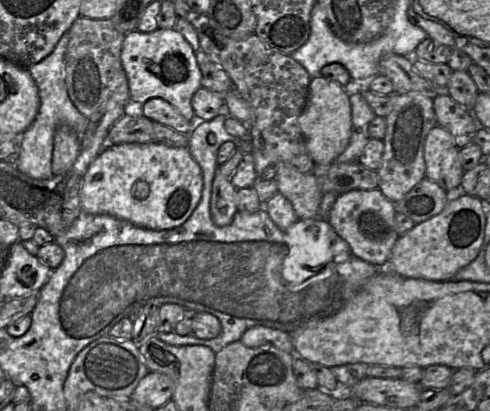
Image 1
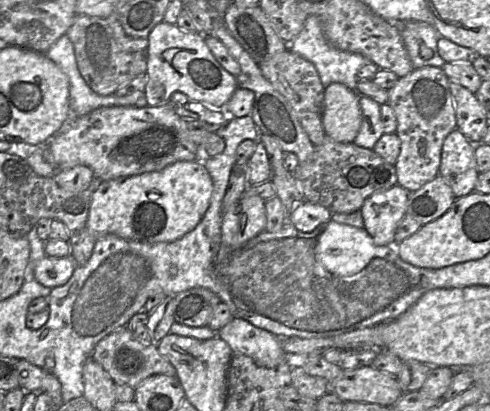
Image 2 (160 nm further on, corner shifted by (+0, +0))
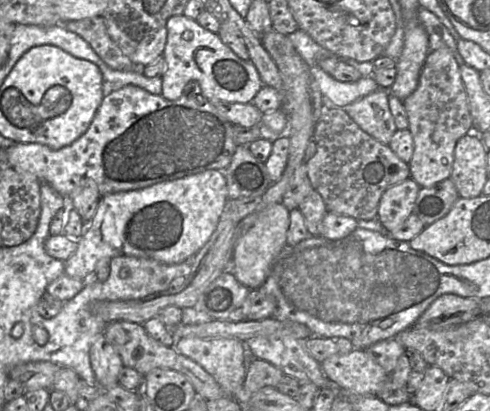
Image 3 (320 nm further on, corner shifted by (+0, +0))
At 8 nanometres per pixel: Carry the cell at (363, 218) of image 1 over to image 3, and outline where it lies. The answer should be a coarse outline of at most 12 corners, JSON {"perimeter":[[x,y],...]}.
{"perimeter":[[411,178],[381,196],[377,219],[387,232],[412,213],[420,186]]}

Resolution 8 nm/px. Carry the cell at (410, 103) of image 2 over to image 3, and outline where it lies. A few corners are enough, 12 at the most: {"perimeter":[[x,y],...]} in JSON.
{"perimeter":[[430,51],[402,100],[414,142],[410,177],[450,178],[457,141],[473,133],[460,66]]}

